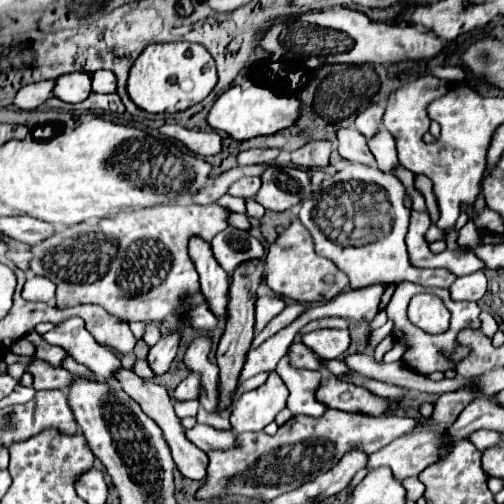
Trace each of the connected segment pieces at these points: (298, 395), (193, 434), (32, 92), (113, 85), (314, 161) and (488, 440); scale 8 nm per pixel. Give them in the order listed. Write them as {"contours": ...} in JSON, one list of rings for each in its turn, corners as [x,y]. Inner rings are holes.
{"contours":[[[[287,358],[279,360],[277,372],[291,392],[289,400],[287,400],[287,408],[293,414],[307,414],[307,416],[315,416],[315,418],[323,416],[327,406],[315,398],[315,394],[321,386],[321,380],[323,380],[321,372],[291,368],[287,364]]],[[[197,424],[195,428],[187,430],[187,438],[203,448],[205,452],[209,450],[227,450],[227,448],[235,448],[237,446],[237,434],[233,430],[217,430],[213,426],[207,424]]],[[[45,80],[45,82],[35,82],[27,84],[27,88],[19,90],[19,96],[15,96],[15,106],[21,110],[35,110],[41,104],[45,104],[53,94],[55,80]]],[[[99,70],[93,74],[93,92],[101,94],[111,94],[117,92],[117,78],[109,70]]],[[[325,140],[311,142],[311,144],[291,152],[291,162],[301,168],[323,168],[323,166],[329,166],[331,150],[333,150],[331,142],[325,142]]],[[[491,430],[473,432],[469,440],[471,440],[471,442],[475,444],[475,448],[479,448],[481,452],[485,452],[485,450],[489,450],[489,448],[493,448],[493,446],[503,444],[503,440],[499,438],[499,434],[497,434],[497,432],[491,432]]]]}

